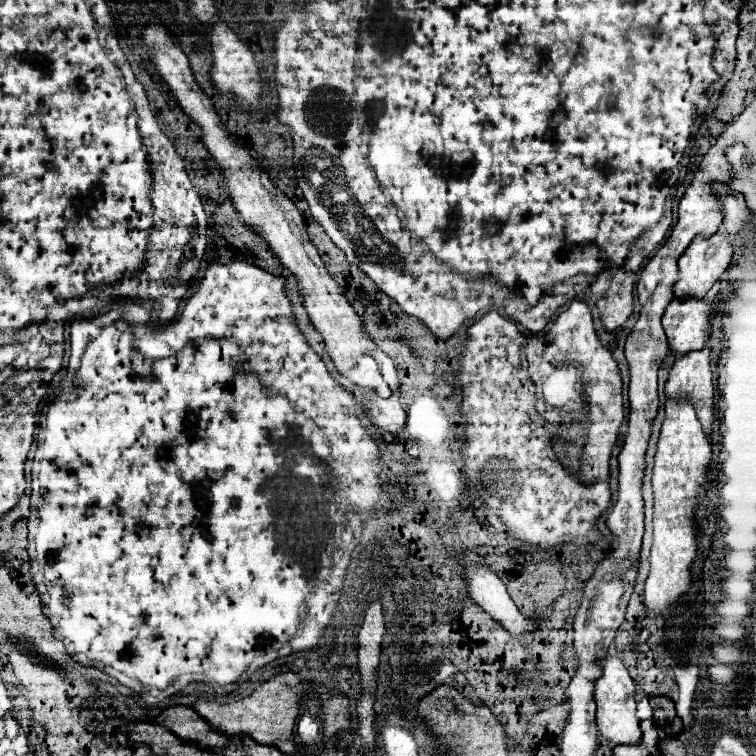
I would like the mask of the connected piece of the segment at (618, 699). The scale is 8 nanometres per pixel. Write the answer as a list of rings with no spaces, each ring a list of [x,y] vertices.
[[[618,654],[602,660],[602,676],[596,682],[596,726],[598,732],[614,744],[638,744],[642,738],[640,718],[636,714],[636,686],[630,674],[626,672]]]

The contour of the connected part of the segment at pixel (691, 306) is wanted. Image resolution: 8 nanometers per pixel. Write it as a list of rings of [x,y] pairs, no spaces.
[[[674,298],[662,318],[670,348],[676,354],[688,354],[704,348],[710,336],[710,318],[714,306],[706,300],[696,298]]]

